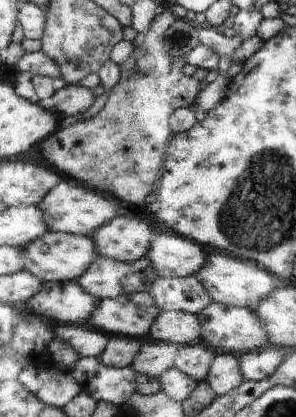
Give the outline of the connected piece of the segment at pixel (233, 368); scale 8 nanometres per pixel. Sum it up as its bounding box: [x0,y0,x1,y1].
[208,353,246,396]

